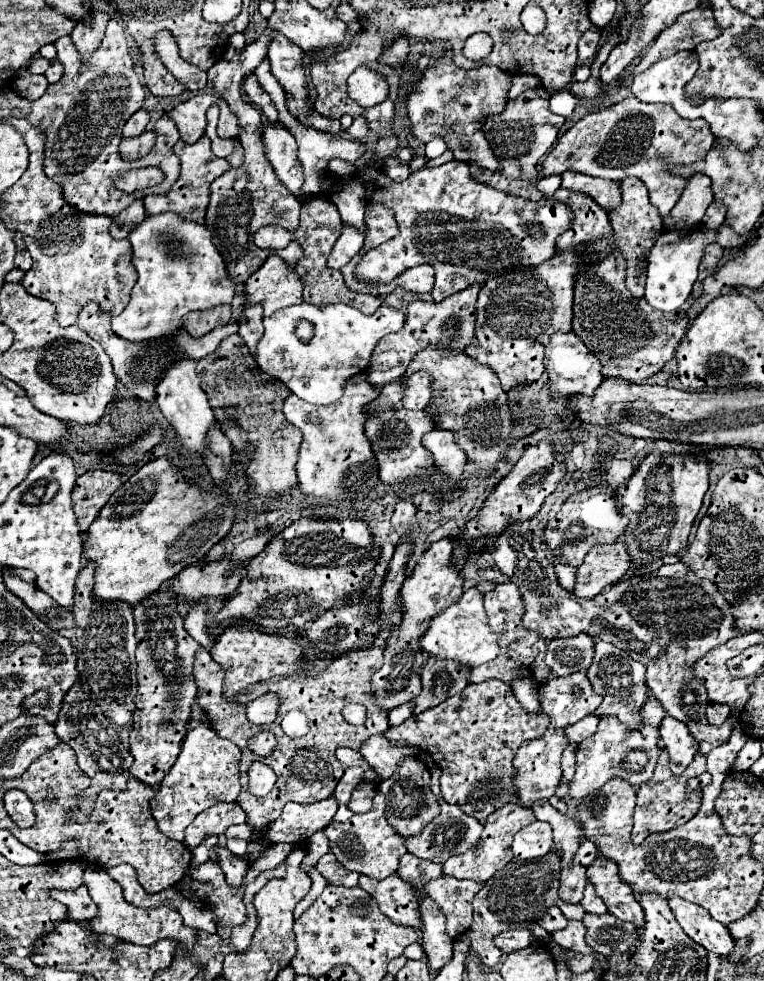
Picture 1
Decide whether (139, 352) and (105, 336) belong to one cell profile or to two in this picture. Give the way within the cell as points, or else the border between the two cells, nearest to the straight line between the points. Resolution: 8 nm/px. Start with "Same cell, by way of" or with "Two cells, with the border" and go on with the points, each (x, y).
Same cell, by way of (128, 353), (107, 344)

